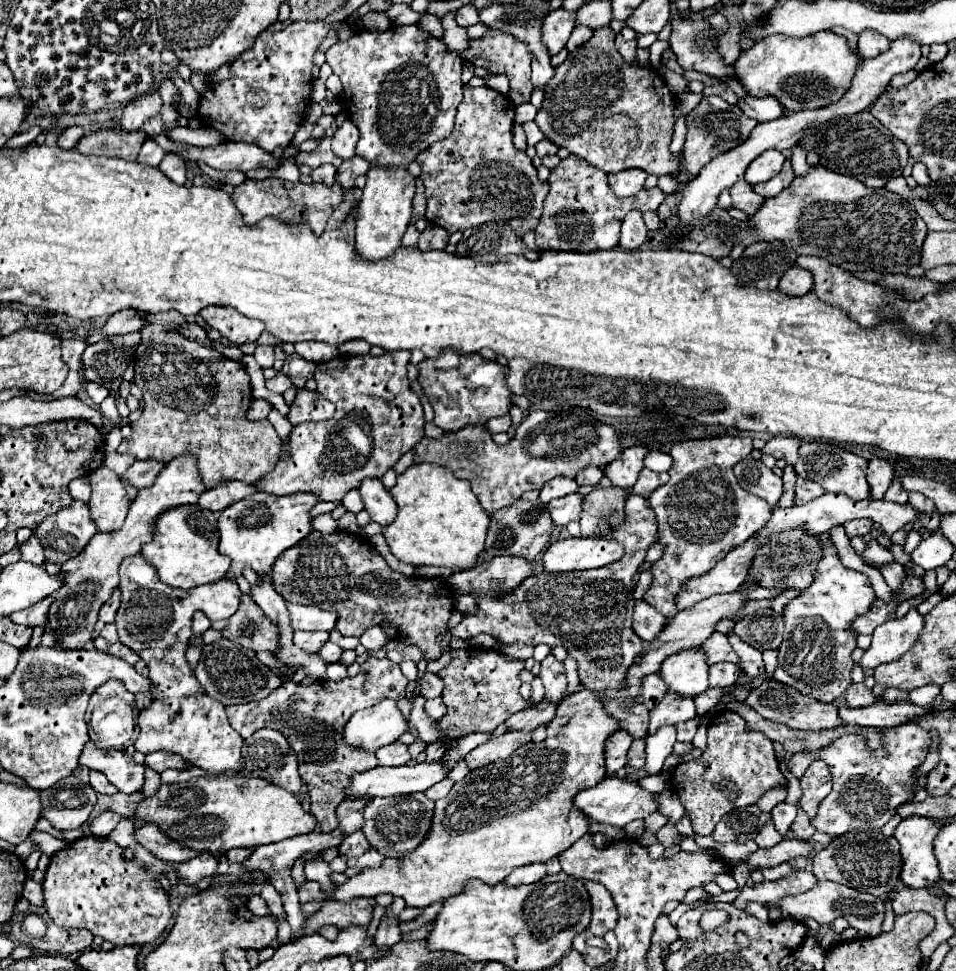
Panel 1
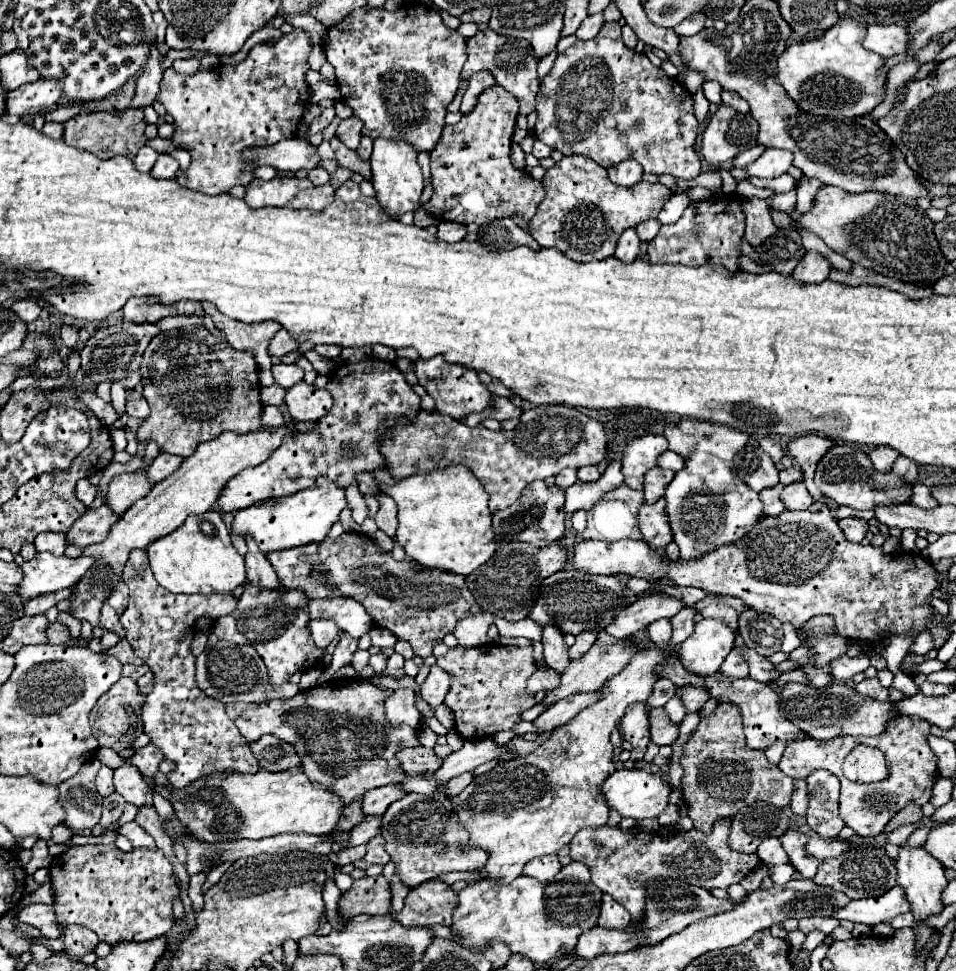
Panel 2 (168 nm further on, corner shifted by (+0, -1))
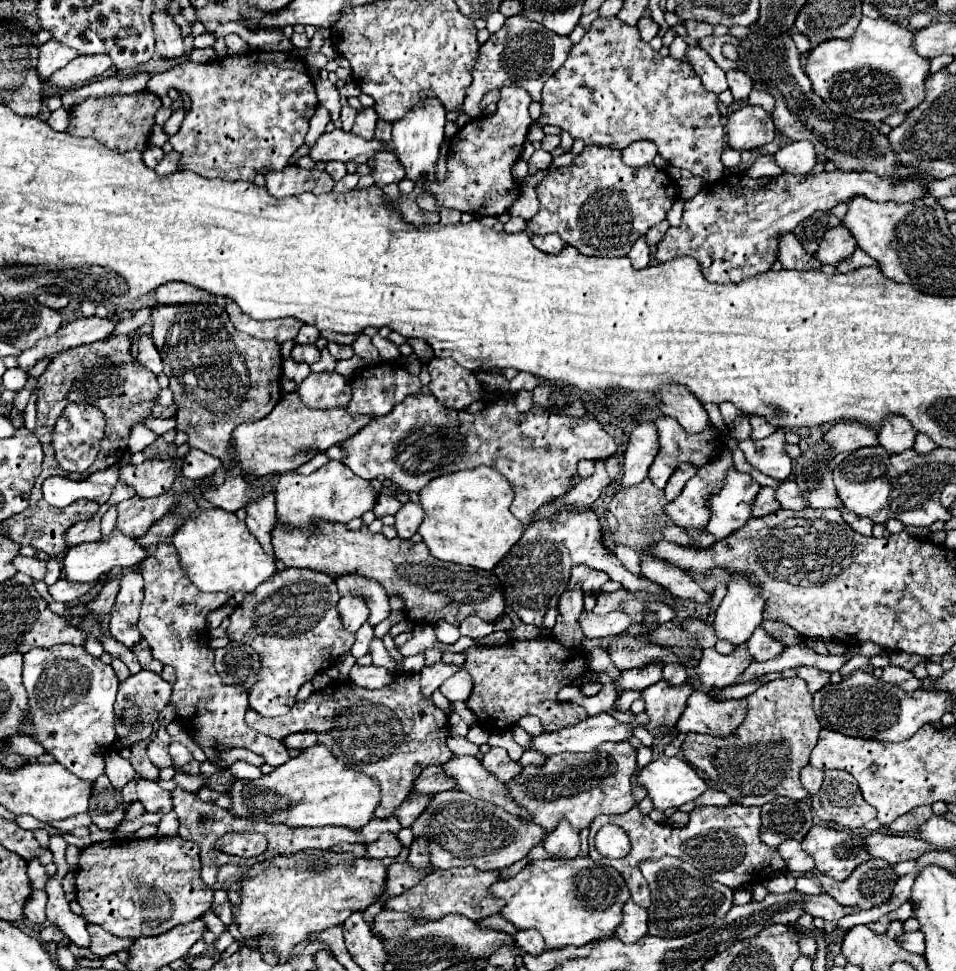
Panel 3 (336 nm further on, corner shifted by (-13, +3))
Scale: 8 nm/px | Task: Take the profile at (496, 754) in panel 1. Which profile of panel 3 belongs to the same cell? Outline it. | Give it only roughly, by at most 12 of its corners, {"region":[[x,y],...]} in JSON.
{"region":[[664,664],[624,670],[622,690],[644,690],[662,678]]}

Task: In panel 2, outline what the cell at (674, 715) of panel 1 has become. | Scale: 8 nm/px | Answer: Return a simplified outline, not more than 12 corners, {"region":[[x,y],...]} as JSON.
{"region":[[681,688],[685,712],[703,708],[709,694],[699,688]]}

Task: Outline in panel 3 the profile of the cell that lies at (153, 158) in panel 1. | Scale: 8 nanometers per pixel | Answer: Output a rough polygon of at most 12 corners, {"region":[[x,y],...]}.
{"region":[[148,146],[142,152],[150,168],[164,158],[162,148]]}

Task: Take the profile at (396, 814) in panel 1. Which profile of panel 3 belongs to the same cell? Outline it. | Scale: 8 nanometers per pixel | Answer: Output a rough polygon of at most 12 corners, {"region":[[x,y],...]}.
{"region":[[448,790],[412,824],[434,868],[502,870],[546,830]]}

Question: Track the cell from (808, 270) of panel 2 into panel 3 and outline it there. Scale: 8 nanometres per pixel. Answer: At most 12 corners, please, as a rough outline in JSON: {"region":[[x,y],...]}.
{"region":[[844,226],[826,232],[816,252],[822,264],[838,264],[856,250]]}

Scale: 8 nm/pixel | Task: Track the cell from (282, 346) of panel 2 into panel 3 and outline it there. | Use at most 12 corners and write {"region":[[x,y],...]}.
{"region":[[304,324],[296,336],[298,344],[314,344],[320,330]]}

